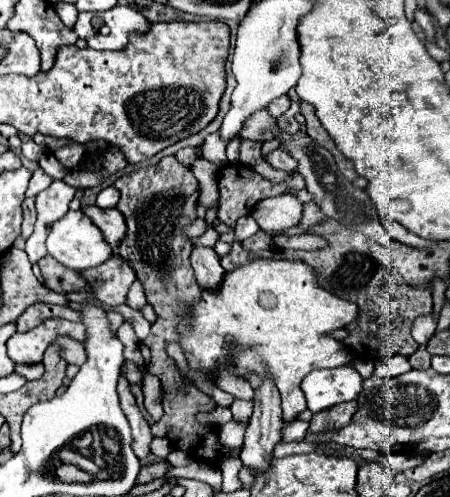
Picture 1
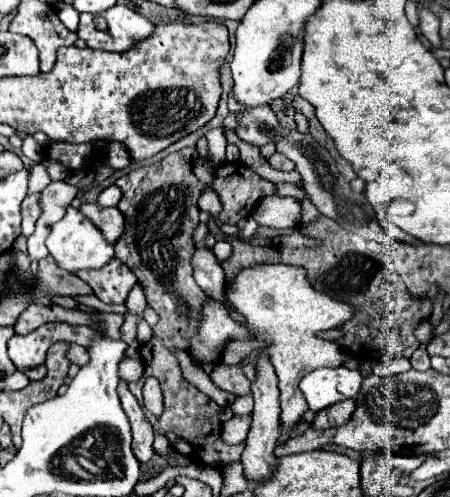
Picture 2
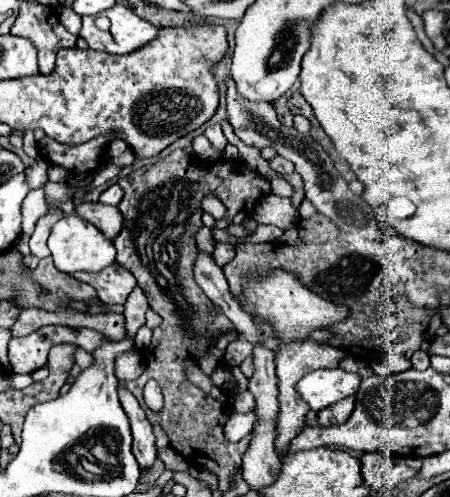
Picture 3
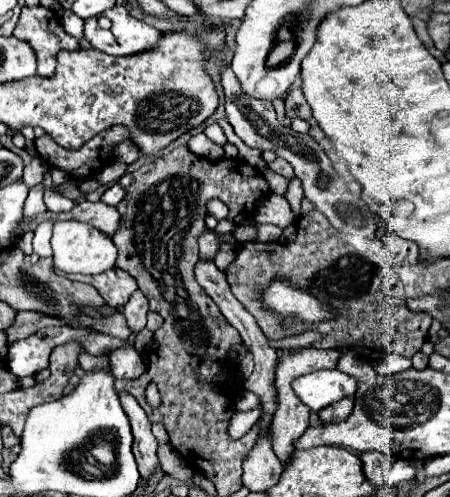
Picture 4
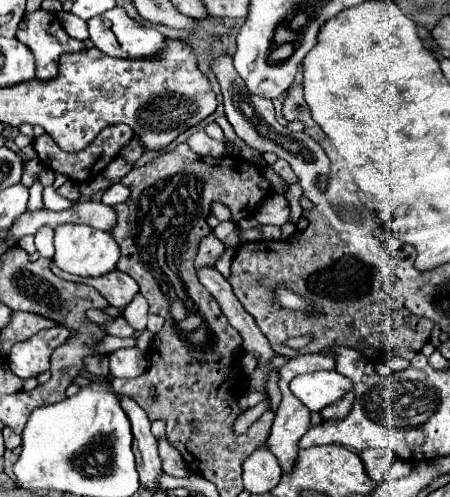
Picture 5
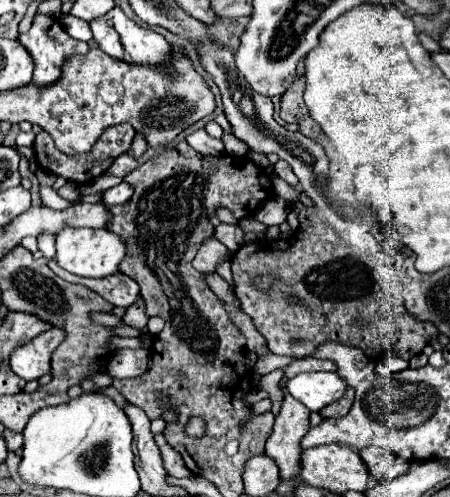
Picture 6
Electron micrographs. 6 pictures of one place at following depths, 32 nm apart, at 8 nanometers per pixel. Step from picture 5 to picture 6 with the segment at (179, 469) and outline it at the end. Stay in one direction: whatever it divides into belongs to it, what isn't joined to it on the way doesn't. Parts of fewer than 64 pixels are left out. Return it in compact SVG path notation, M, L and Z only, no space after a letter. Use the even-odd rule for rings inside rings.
M160 440L156 442L160 452L162 452L162 458L164 458L164 468L168 470L170 476L188 476L188 468L184 468L184 462L176 456L176 450L174 448L168 448L168 442L166 440Z

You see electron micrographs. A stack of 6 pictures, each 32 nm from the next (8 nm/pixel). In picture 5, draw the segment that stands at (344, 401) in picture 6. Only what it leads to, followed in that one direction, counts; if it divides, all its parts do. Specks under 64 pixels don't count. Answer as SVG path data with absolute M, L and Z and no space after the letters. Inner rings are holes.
M348 392L348 394L344 394L342 400L338 400L338 404L330 404L330 406L322 408L320 410L320 416L324 420L340 420L340 418L344 418L350 412L352 402L354 402L354 394Z

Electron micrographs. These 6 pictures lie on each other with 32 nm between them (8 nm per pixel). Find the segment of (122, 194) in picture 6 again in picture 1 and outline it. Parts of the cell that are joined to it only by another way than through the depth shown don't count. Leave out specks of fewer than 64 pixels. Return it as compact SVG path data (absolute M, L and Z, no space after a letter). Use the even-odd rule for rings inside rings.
M108 186L108 188L104 188L104 190L98 194L96 204L98 204L100 208L112 208L112 206L118 204L118 200L120 200L120 192L118 192L114 186Z

